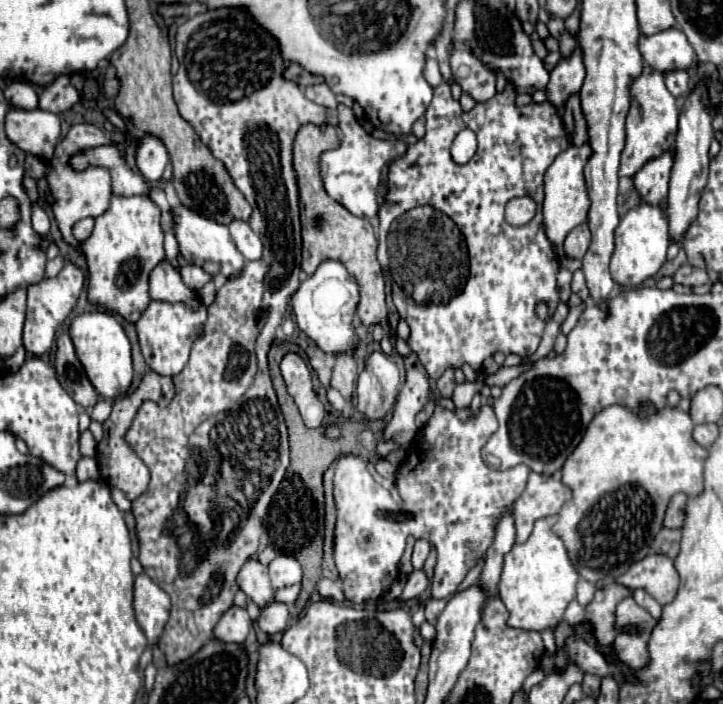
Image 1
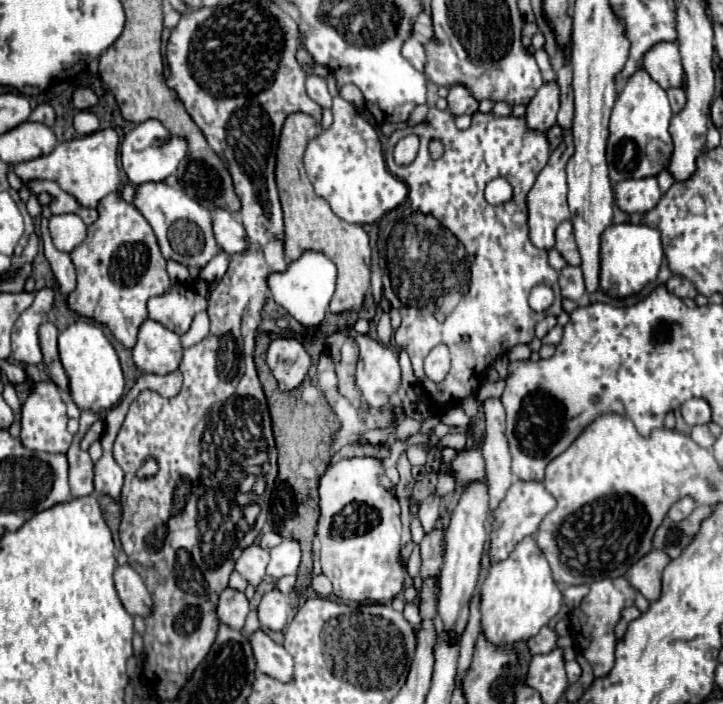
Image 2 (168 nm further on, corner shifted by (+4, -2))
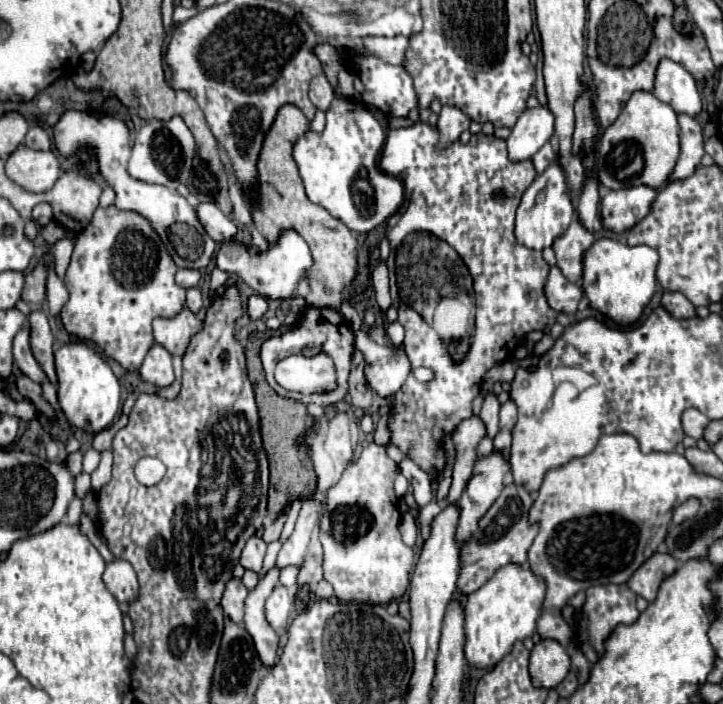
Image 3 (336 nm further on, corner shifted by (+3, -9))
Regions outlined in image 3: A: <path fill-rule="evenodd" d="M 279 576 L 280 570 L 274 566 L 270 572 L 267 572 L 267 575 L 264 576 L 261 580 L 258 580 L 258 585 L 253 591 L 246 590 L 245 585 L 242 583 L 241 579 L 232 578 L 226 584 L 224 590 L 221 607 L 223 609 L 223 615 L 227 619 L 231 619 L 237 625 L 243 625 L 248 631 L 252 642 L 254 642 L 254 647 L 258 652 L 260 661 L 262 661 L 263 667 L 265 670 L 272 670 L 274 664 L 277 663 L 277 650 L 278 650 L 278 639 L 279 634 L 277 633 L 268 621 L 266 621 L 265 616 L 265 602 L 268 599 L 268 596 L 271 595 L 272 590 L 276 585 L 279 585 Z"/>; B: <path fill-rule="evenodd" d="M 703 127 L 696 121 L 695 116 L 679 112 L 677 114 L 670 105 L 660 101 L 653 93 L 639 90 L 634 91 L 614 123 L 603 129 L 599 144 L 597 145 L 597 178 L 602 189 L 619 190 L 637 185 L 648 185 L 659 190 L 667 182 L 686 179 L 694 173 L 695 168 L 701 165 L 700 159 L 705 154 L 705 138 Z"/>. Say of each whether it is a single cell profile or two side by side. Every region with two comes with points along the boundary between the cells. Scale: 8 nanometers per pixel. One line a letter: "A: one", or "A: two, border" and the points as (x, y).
A: two, border (249, 592), (244, 601), (243, 624)
B: two, border (677, 114), (679, 153), (673, 168), (667, 176), (667, 181)

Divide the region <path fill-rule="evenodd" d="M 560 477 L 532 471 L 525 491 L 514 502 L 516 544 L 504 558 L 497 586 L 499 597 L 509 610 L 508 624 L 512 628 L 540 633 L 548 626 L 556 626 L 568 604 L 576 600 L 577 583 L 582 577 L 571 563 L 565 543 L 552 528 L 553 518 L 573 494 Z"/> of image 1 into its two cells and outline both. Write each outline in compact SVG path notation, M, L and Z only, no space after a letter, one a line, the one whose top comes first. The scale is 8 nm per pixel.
M531 472L525 491L514 502L514 513L512 517L516 529L515 543L527 541L534 528L535 521L541 518L555 518L565 502L568 502L572 498L573 491L560 480L560 477L559 474L547 476L547 474Z
M541 518L535 521L527 541L514 544L504 558L497 593L509 610L508 624L512 628L535 630L540 633L548 626L556 626L563 619L568 604L576 600L577 583L582 577L571 563L565 543L557 533L554 533L552 523L553 518Z

